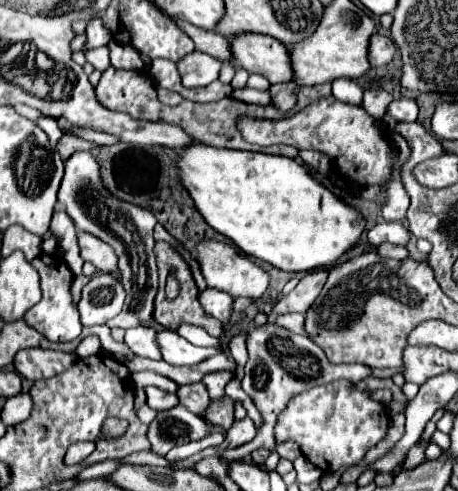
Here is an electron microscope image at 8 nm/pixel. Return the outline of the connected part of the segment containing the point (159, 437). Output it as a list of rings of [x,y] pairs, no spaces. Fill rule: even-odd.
[[[183,405],[157,413],[153,423],[149,425],[149,441],[151,441],[153,453],[159,453],[159,455],[165,455],[175,445],[181,445],[185,441],[197,441],[211,433],[225,435],[227,431],[193,415]]]

